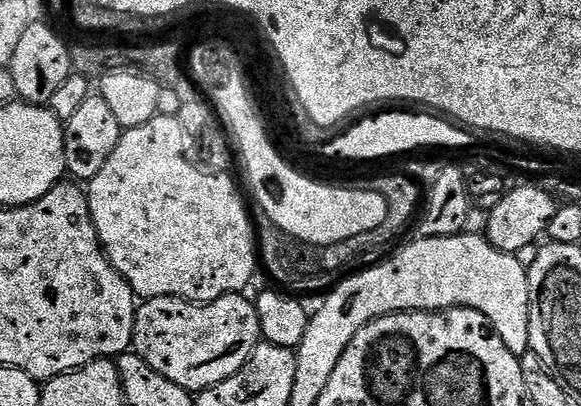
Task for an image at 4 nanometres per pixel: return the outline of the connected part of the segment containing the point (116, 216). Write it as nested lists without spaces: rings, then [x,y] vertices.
[[[163,116],[147,120],[147,124],[139,124],[139,128],[131,128],[122,133],[119,144],[115,144],[115,152],[111,152],[111,157],[107,159],[107,164],[103,164],[103,169],[88,179],[87,193],[89,196],[89,207],[91,208],[91,220],[97,229],[97,235],[101,241],[101,247],[105,250],[105,255],[109,257],[109,262],[127,280],[127,284],[133,290],[138,299],[147,298],[185,298],[188,302],[214,302],[224,296],[224,294],[240,294],[248,291],[249,281],[253,278],[257,266],[259,270],[259,246],[255,241],[255,226],[251,221],[251,214],[245,211],[245,202],[241,199],[241,194],[237,191],[237,186],[225,172],[210,172],[200,165],[191,163],[185,159],[185,150],[181,147],[181,142],[186,141],[183,128],[177,118]]]

